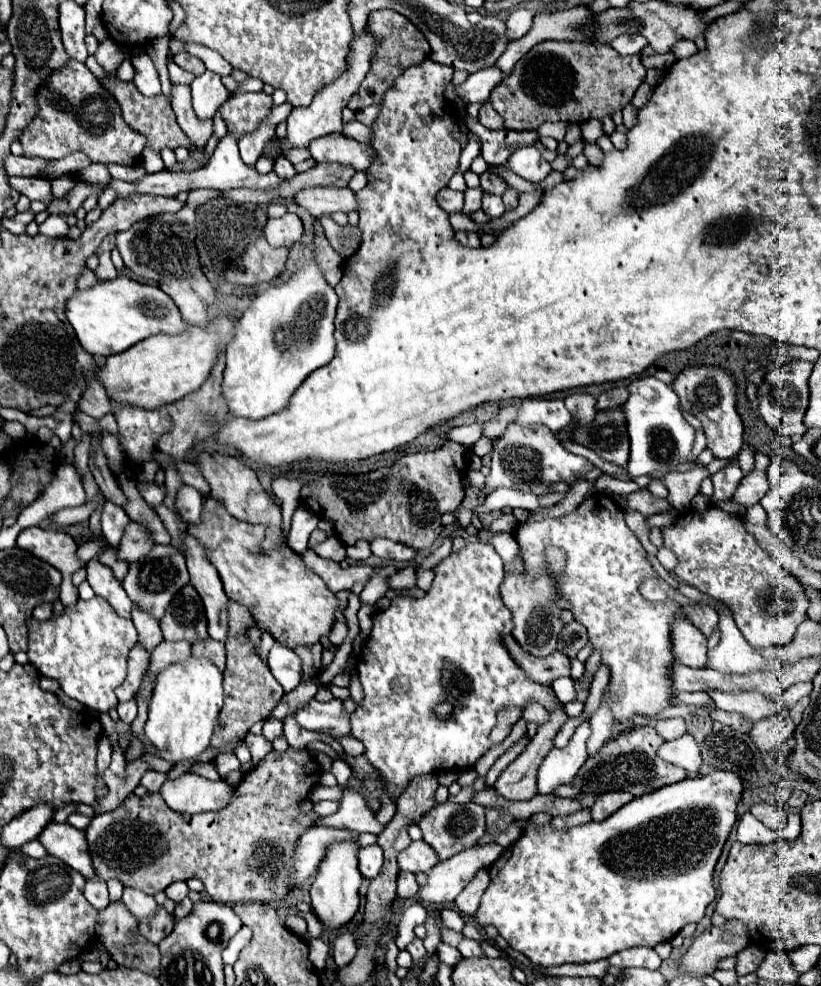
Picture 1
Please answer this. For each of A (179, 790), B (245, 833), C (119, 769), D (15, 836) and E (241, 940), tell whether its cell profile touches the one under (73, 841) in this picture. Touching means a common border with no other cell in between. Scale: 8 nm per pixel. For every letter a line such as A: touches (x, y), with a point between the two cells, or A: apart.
A: apart
B: touches (90, 855)
C: apart
D: touches (44, 829)
E: apart

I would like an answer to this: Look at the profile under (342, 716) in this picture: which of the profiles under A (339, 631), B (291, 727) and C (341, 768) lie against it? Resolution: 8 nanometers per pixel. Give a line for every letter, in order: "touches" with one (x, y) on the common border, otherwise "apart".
A: apart
B: touches (304, 727)
C: apart

